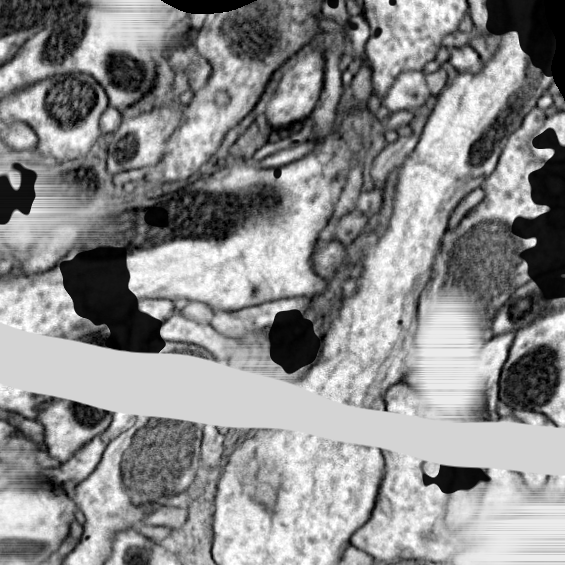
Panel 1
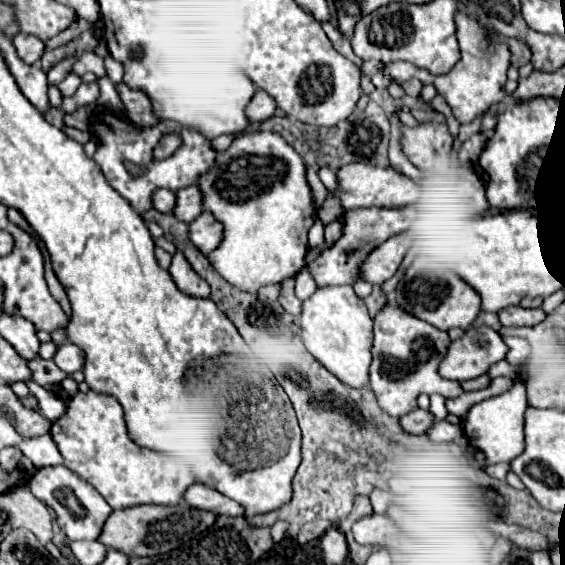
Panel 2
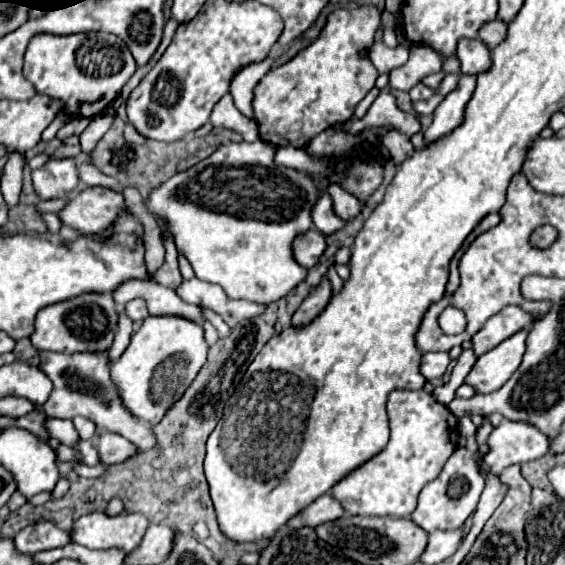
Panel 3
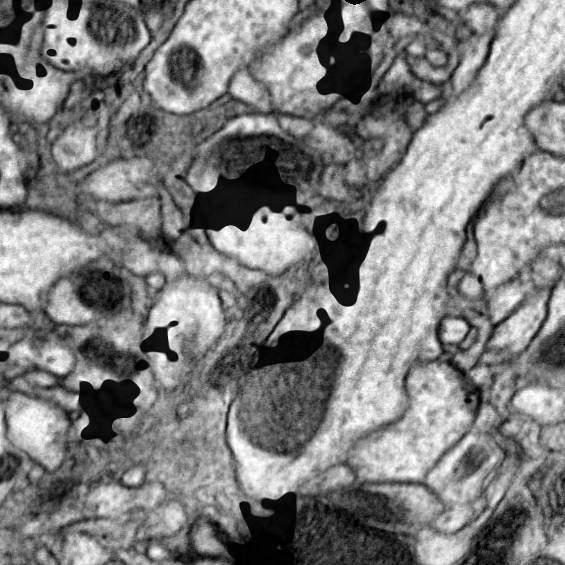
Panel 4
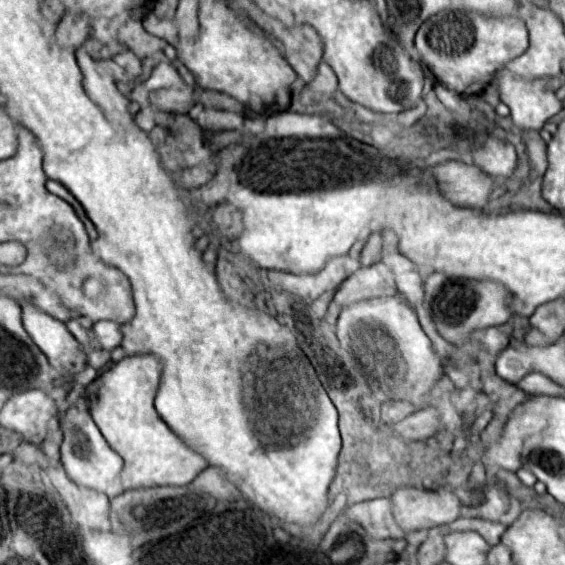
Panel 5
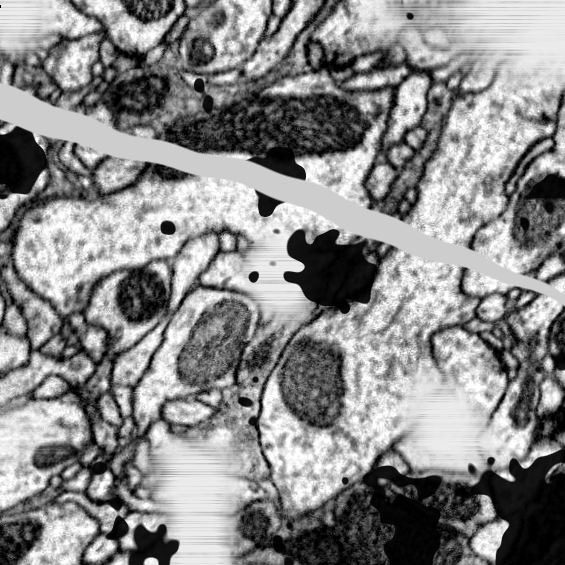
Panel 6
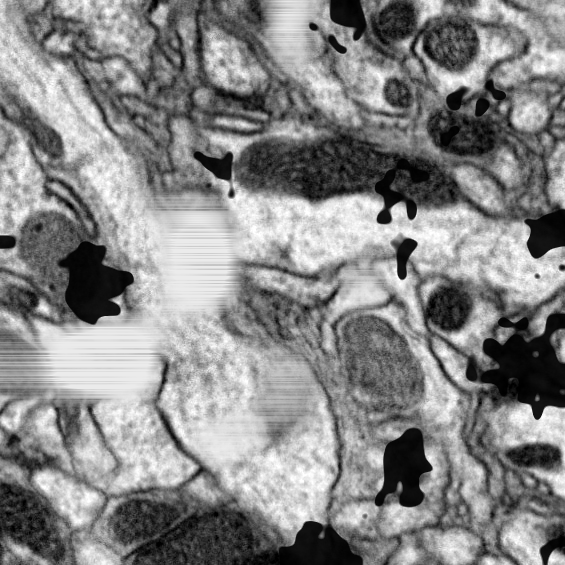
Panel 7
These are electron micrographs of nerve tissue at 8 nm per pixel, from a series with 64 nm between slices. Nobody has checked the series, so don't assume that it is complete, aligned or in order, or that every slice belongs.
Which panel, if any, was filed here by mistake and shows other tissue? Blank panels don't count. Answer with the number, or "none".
none

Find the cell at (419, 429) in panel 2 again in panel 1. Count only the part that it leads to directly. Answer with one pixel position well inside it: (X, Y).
(171, 517)

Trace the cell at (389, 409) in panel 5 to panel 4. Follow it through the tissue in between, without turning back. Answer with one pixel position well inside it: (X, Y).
(109, 353)

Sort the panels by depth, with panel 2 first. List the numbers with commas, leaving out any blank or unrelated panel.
2, 4, 3, 5, 6, 7, 1

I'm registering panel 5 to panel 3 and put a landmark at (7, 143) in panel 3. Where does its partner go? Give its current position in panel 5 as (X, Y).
(542, 118)

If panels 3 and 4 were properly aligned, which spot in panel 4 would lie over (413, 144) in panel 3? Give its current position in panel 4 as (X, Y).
(428, 112)

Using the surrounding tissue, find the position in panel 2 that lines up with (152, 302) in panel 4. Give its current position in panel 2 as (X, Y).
(368, 312)

